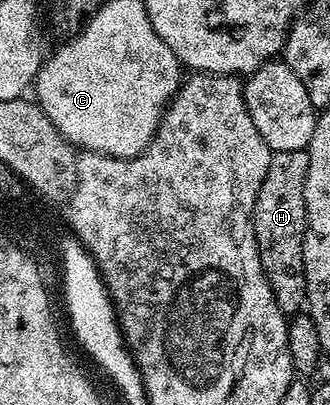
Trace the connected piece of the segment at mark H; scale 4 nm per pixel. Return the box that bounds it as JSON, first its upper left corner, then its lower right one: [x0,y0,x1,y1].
[255,150,309,316]

